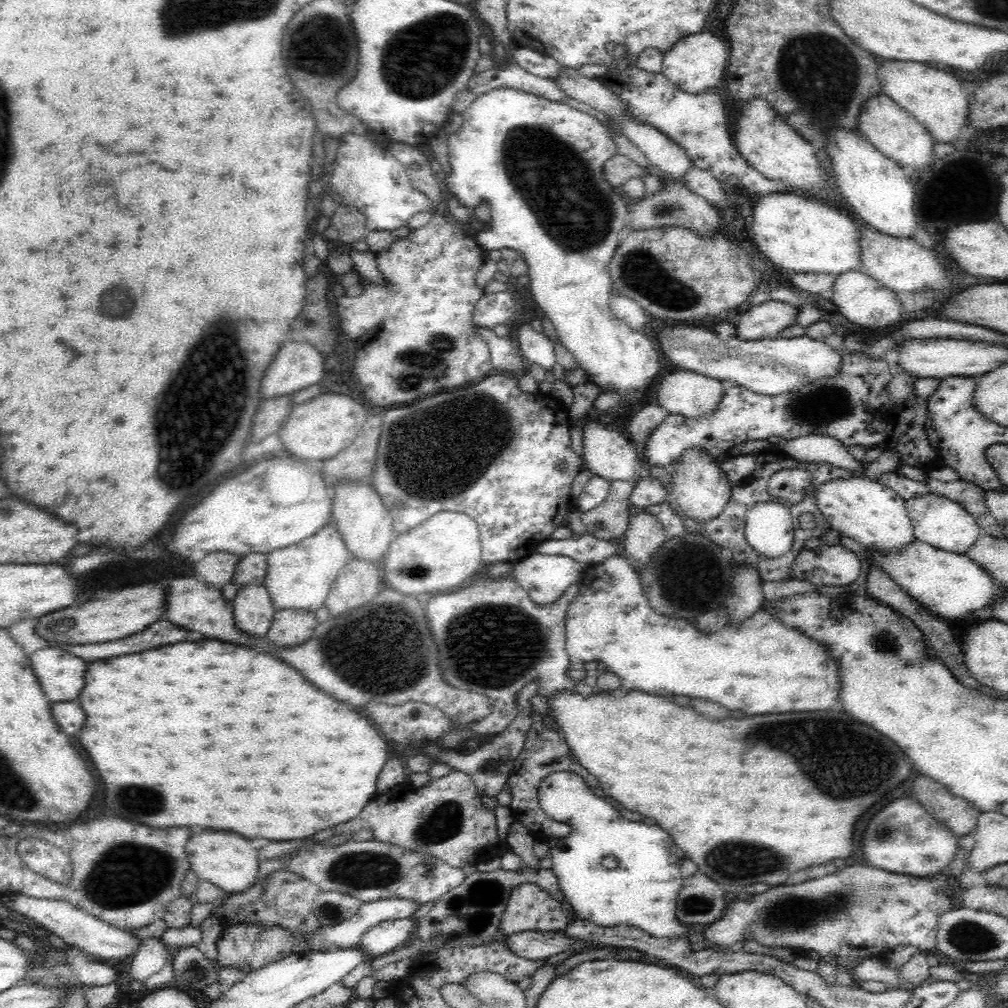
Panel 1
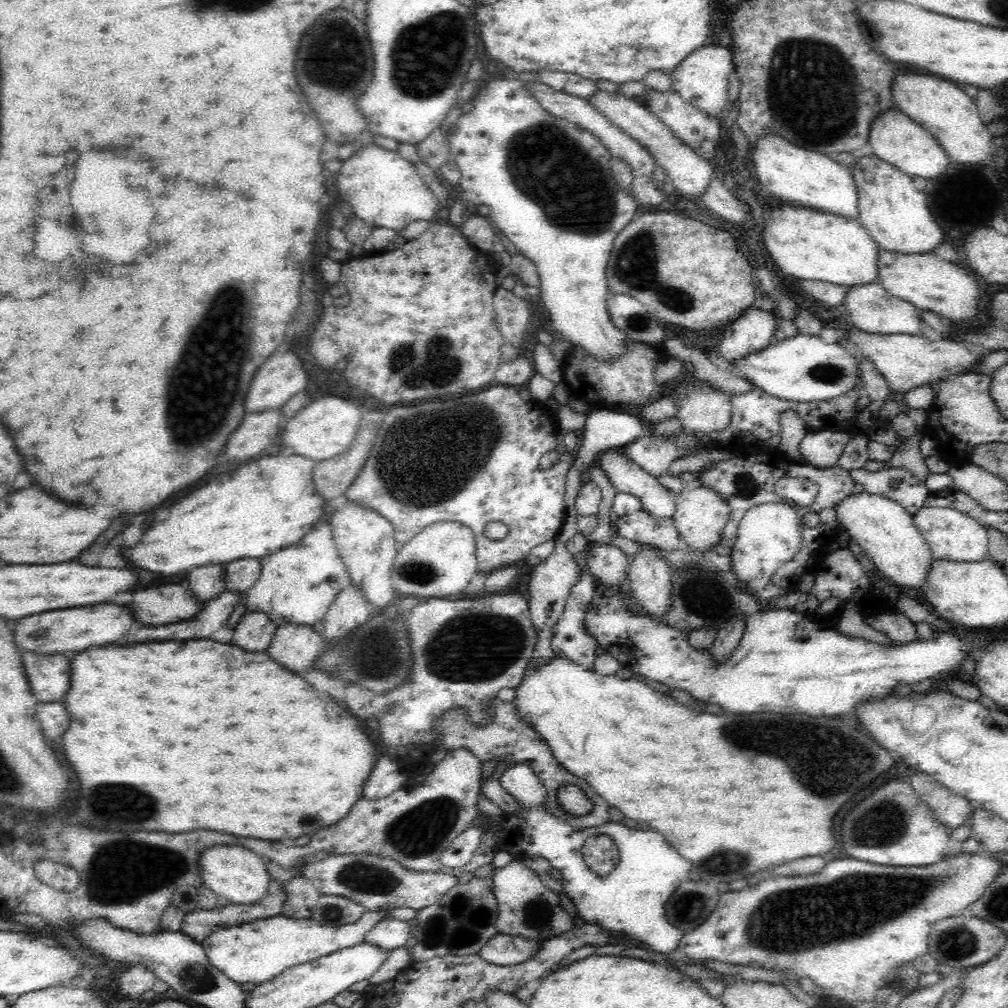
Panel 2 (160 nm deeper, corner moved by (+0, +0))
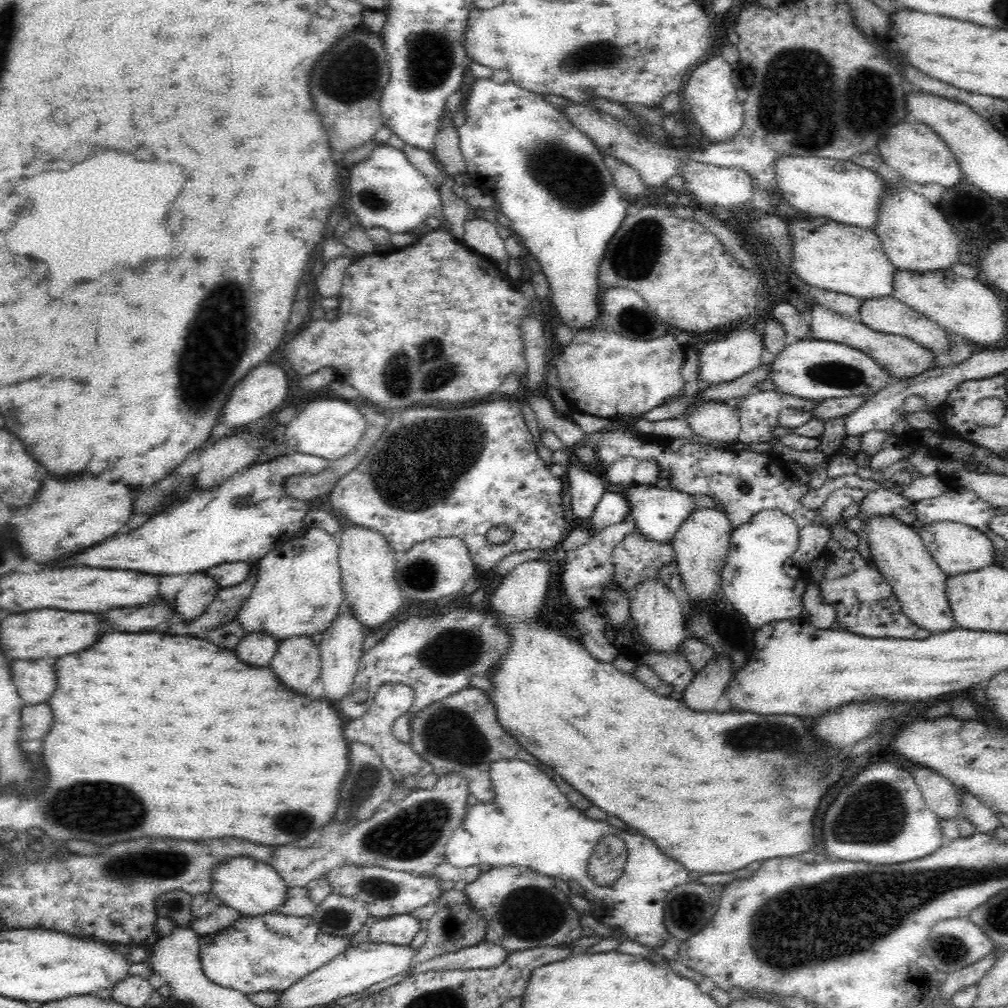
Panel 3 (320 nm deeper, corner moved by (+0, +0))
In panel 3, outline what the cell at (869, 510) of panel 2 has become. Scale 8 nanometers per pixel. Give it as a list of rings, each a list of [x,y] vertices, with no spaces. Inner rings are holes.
[[[872,517],[863,528],[860,535],[868,537],[871,558],[892,587],[898,600],[901,612],[922,630],[932,633],[942,633],[955,629],[956,619],[948,601],[947,576],[938,567],[932,555],[924,546],[922,537],[902,521],[888,517]]]

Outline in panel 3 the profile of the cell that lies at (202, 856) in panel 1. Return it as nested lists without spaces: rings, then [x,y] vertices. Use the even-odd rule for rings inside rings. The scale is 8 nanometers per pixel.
[[[234,857],[218,864],[212,872],[212,888],[224,905],[241,915],[262,916],[274,913],[287,899],[288,886],[272,866],[250,857]]]

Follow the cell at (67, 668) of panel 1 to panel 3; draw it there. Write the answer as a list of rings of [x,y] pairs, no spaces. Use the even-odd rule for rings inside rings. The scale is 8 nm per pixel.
[[[10,660],[14,686],[24,704],[40,704],[56,690],[56,674],[46,660]]]

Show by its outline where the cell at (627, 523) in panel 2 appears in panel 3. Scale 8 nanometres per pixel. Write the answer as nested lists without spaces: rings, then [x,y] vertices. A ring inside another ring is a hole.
[[[636,526],[611,553],[615,566],[611,581],[627,595],[636,590],[638,583],[658,577],[661,568],[675,560],[671,542],[650,541],[640,534]]]

